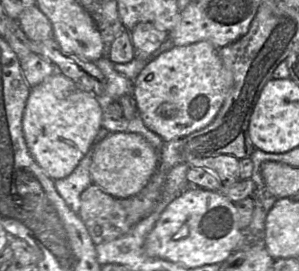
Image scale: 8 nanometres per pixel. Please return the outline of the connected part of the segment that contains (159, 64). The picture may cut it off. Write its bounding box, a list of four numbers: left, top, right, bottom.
[133,43,232,142]

